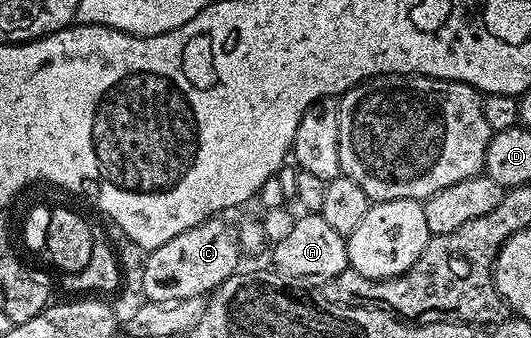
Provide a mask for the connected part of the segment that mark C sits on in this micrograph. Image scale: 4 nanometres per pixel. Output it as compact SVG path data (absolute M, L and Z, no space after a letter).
M207 220L196 228L188 228L188 232L180 232L180 236L172 236L168 244L160 244L160 248L149 251L148 264L144 264L144 284L141 293L149 301L184 300L185 298L202 298L218 289L224 280L228 280L239 269L238 254L240 246L232 230L222 220Z

